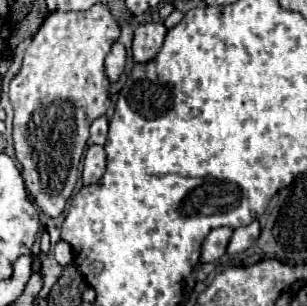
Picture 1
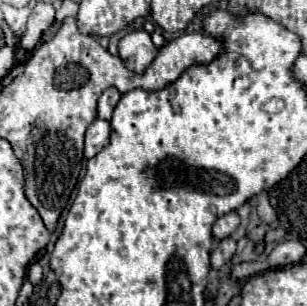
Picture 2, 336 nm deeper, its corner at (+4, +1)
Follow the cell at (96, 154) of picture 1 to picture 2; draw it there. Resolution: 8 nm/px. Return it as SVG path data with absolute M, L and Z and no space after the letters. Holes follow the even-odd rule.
M94 120L90 124L90 128L86 130L86 148L84 148L84 156L86 158L92 158L96 156L106 144L108 144L108 138L110 138L110 122L106 120Z

